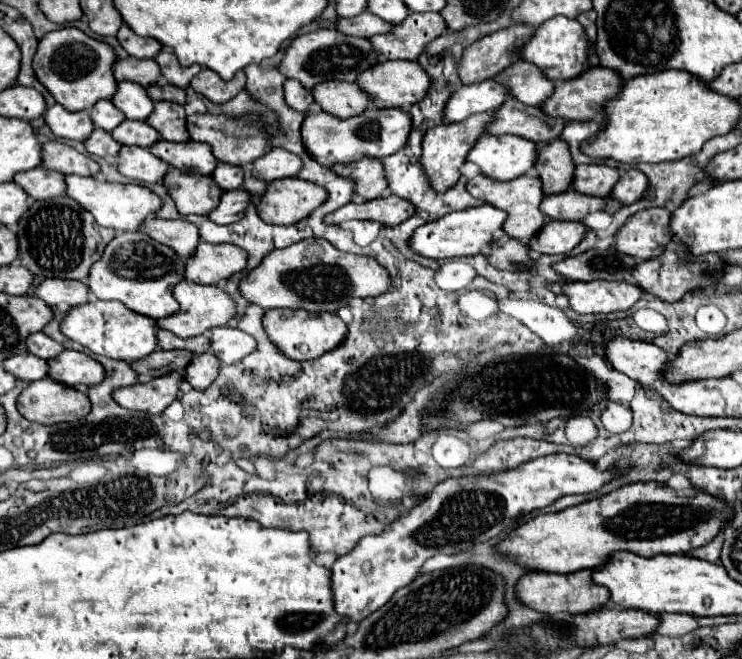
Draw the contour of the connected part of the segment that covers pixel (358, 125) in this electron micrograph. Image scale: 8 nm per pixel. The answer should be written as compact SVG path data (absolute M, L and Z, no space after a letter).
M369 108L359 116L341 120L323 110L309 110L303 122L303 142L319 164L331 168L337 162L355 162L363 156L385 158L399 152L411 134L411 114L401 108Z

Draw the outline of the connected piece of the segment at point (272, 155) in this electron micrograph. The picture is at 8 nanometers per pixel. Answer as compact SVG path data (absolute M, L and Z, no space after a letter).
M271 148L263 158L257 158L253 162L253 176L259 180L281 180L281 178L293 178L303 168L303 162L297 154L285 150L285 148Z

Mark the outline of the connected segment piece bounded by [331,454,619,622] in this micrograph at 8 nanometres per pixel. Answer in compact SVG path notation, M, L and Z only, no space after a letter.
M549 454L489 476L479 474L443 480L421 504L411 508L409 516L401 516L379 536L361 538L349 554L335 560L331 566L335 610L341 618L347 618L347 622L361 622L379 610L399 588L407 586L427 558L435 554L451 556L467 550L475 542L487 542L505 530L505 518L515 520L519 514L541 510L565 494L595 492L617 474L617 468L599 470L593 460L571 454Z

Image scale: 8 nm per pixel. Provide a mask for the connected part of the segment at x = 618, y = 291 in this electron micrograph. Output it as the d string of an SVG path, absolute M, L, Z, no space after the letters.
M609 280L574 281L565 284L569 306L579 314L629 310L645 292L637 284Z

